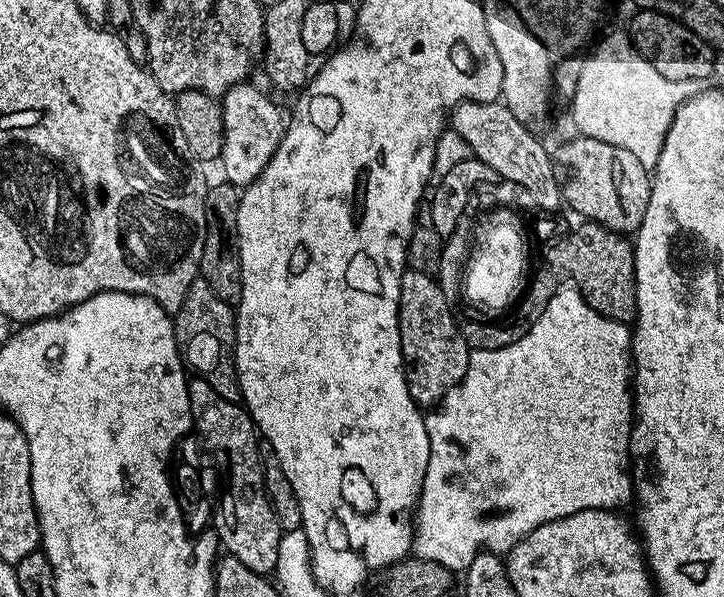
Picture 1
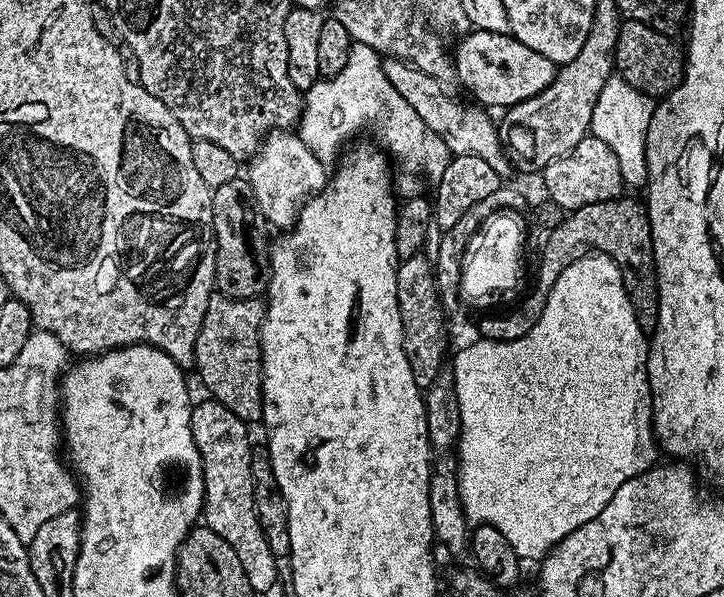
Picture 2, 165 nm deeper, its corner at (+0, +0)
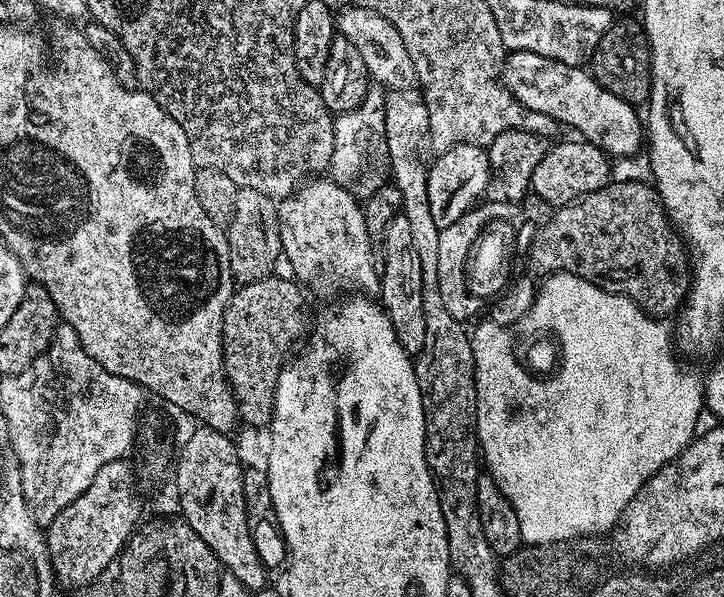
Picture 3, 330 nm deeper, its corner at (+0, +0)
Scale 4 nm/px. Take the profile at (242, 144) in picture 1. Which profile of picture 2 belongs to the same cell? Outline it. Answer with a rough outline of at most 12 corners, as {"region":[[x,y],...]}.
{"region":[[295,131],[247,161],[258,212],[280,230],[330,176]]}

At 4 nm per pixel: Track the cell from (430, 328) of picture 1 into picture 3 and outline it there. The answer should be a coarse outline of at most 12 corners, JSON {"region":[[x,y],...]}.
{"region":[[410,222],[386,226],[378,300],[409,356],[426,346]]}

